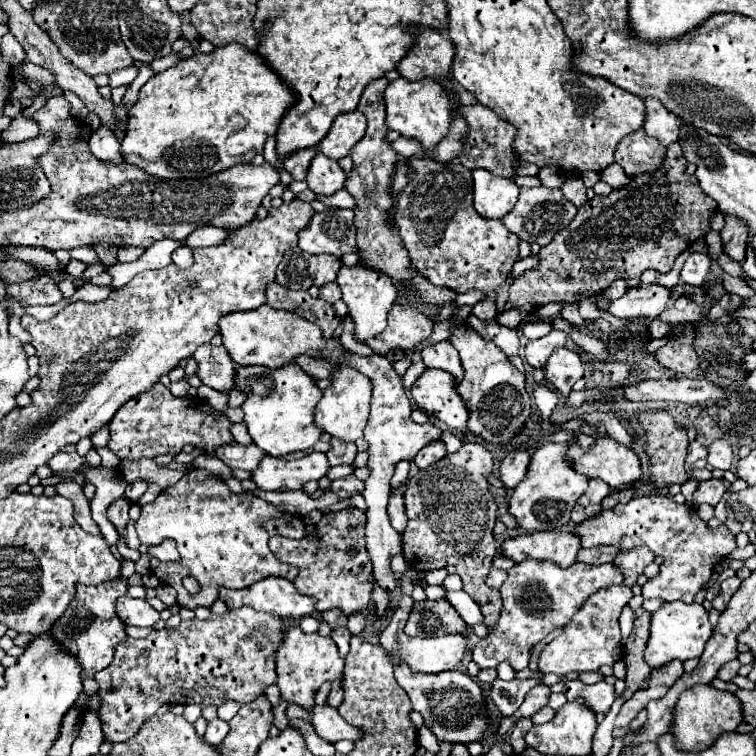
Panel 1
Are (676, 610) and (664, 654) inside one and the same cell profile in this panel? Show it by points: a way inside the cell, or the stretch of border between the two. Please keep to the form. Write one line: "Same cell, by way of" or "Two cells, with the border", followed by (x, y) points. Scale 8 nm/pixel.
Same cell, by way of (672, 632)

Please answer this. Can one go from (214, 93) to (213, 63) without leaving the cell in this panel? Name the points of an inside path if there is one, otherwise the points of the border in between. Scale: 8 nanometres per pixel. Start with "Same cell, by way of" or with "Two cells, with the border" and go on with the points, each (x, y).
Same cell, by way of (216, 82)

